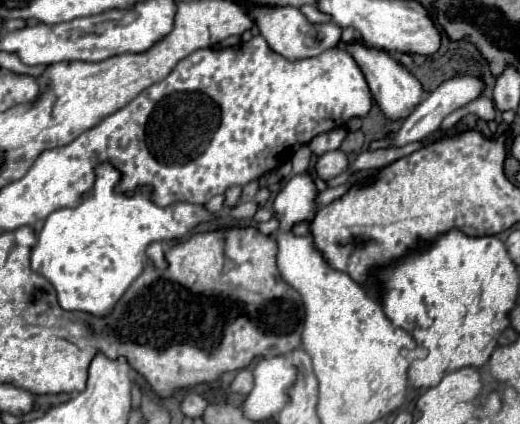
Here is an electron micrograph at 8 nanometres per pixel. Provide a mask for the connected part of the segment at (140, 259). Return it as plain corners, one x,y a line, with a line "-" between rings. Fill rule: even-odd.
111,164
97,166
97,180
93,190
77,208
55,210
47,216
43,230
37,236
37,244
31,254
31,268
45,276
53,288
57,290
57,298
63,310
83,310
95,316
105,316
111,312
113,304
123,296
129,284
143,272
145,266
145,248
155,240
175,240
185,236
195,224
205,222
211,214
197,204
179,202
175,206
155,206
149,200
149,190
141,188
133,198
115,192
115,184
119,180
119,172

